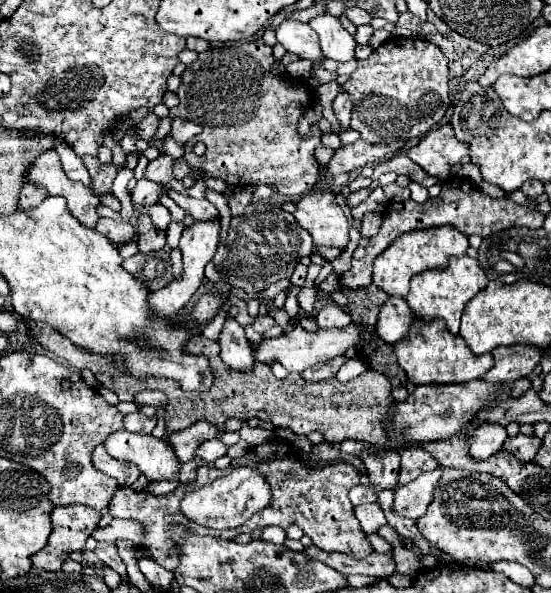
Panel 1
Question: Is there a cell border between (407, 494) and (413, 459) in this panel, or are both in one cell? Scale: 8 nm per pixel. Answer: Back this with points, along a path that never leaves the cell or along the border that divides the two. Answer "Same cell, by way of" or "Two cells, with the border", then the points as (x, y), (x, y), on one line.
Two cells, with the border (399, 486), (407, 485), (420, 475), (439, 468)

